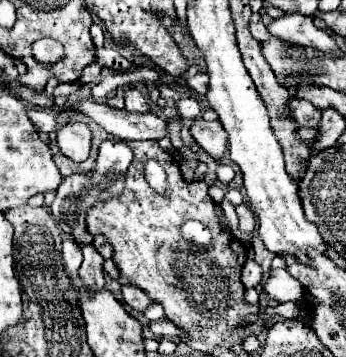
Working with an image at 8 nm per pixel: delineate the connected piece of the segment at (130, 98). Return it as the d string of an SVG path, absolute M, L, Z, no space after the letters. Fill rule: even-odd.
M131 87L131 89L125 93L125 111L129 111L129 113L139 113L139 115L151 113L147 99L143 97L143 93L141 93L137 87Z

